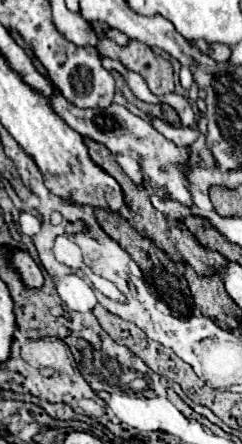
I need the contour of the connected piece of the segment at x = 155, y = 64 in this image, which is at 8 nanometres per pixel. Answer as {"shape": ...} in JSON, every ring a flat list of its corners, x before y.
{"shape":[[90,22,90,26,92,26,92,30,102,32,96,50,102,56,120,60,126,68,138,72,146,80,152,94,164,96,164,94,172,94,176,90,172,64,166,58,162,58,160,54,152,52,150,46,146,46,138,40,130,40,126,46,120,46,112,38,104,36,104,32,110,30,110,26,106,22]]}

